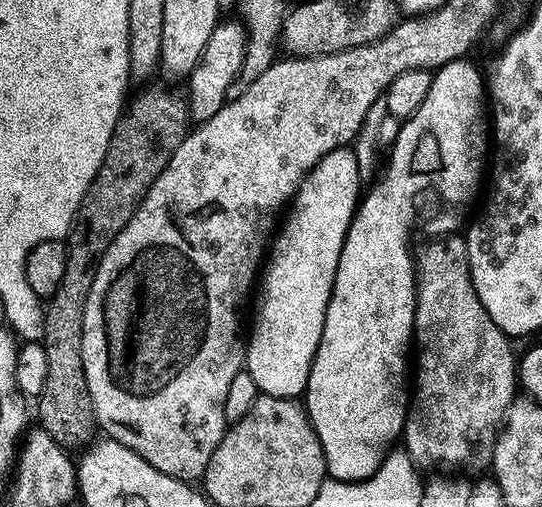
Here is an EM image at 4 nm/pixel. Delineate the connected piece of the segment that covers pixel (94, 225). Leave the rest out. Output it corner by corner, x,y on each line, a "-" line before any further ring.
156,83
141,87
144,89
133,100
131,97
120,113
110,146
106,146
106,158
102,158
102,166
98,166
90,186
84,191
76,208
76,217
72,220
72,228
68,231
66,268
62,280
43,305
46,386
38,398
38,424
62,446
76,444
79,440
91,441
92,431
95,433
98,428
82,370
82,314
86,310
90,286
94,286
94,274
98,274
98,266
102,262
102,254
106,254
110,242
114,242
114,238
118,238
120,231
128,225
142,198
146,198
150,186
154,186
158,174
162,174
174,150
178,150
190,131
187,99
181,93
179,96

